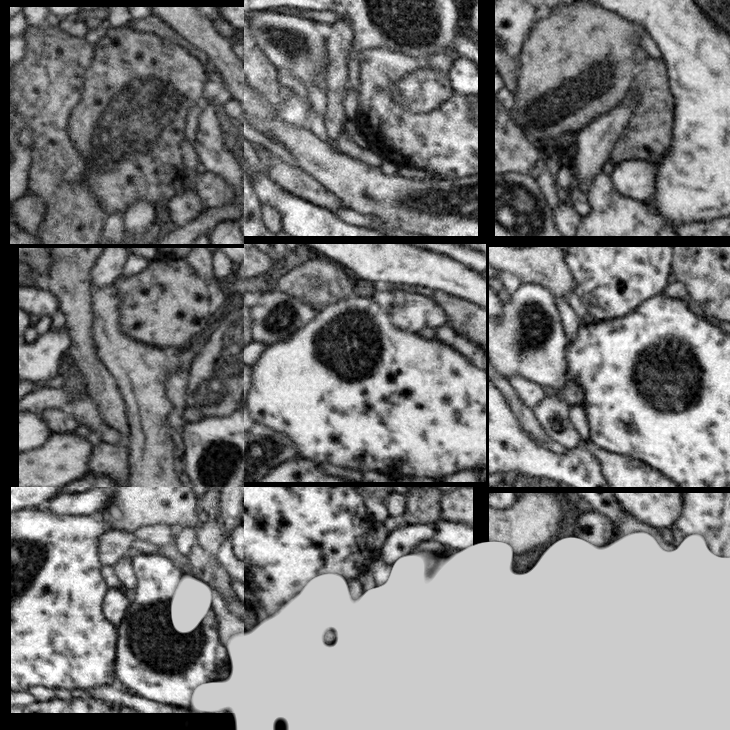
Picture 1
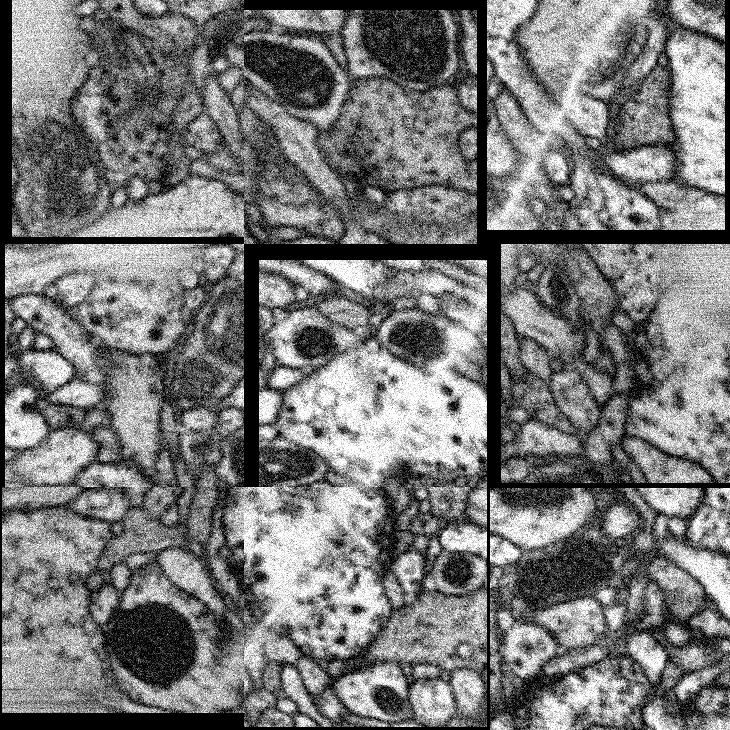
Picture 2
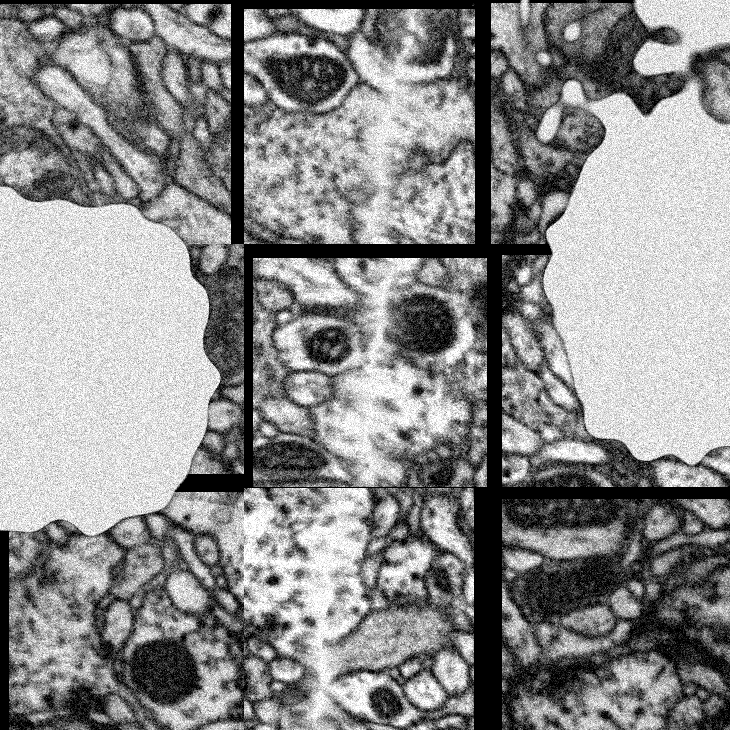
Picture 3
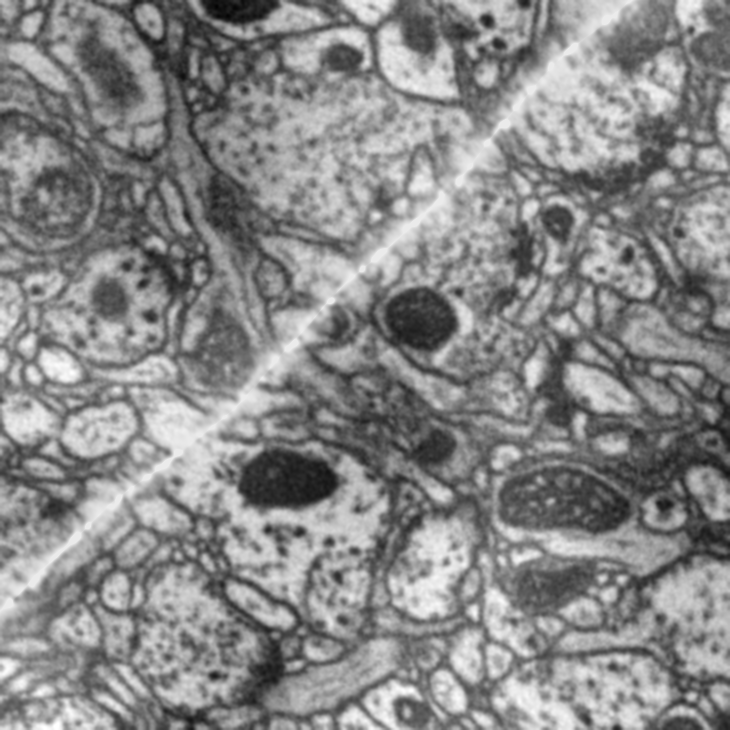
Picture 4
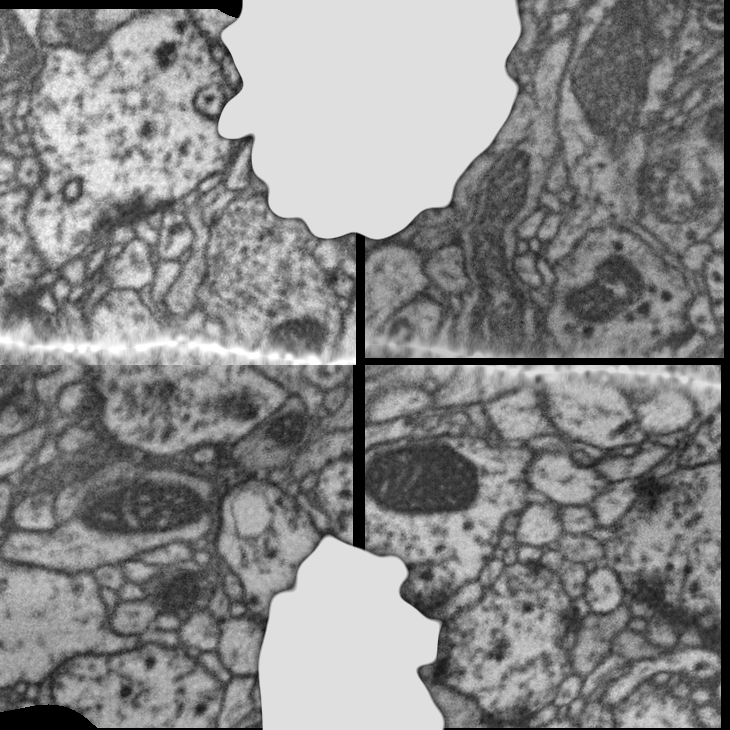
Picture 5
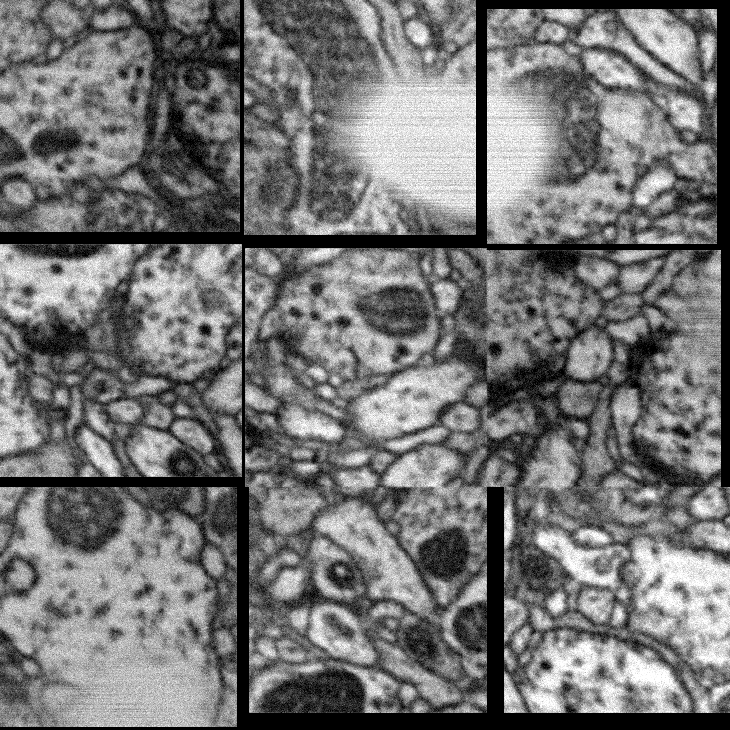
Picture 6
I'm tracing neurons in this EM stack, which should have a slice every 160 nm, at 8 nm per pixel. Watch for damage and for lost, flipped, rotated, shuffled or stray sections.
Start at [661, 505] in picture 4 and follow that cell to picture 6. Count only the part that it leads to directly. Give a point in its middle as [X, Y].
[709, 505]

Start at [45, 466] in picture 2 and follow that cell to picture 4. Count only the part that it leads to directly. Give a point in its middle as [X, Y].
[104, 428]

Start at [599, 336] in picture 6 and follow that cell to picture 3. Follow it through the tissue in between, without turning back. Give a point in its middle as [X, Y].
[121, 619]

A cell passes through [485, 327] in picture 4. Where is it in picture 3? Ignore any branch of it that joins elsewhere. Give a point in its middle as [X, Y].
[450, 210]

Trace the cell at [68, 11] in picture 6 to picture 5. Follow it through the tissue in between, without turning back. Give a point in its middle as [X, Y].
[181, 299]

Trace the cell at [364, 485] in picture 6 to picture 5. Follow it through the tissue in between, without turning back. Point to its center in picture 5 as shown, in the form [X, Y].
[649, 456]

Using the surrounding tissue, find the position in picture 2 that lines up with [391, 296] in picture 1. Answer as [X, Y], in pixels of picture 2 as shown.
[403, 323]

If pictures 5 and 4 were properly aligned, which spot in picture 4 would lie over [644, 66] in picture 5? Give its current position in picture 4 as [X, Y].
[80, 78]

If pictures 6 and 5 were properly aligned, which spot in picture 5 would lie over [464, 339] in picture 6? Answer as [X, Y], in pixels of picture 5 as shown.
[511, 328]

